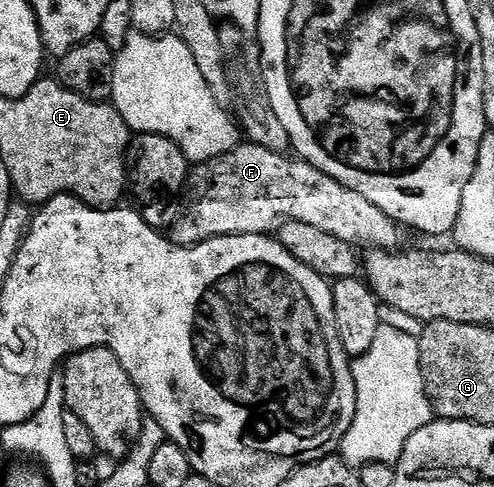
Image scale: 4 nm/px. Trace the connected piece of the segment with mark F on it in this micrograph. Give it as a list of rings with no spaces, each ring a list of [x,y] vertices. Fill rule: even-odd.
[[[240,143],[226,155],[199,162],[189,172],[186,212],[171,226],[170,240],[175,245],[200,245],[215,237],[237,237],[247,233],[267,234],[285,221],[297,221],[310,223],[310,227],[319,227],[321,231],[327,231],[354,247],[365,245],[365,250],[368,251],[396,251],[403,246],[400,244],[404,241],[405,230],[399,221],[386,215],[386,211],[374,207],[374,203],[370,203],[370,199],[365,199],[363,195],[358,195],[358,191],[350,191],[350,187],[346,187],[338,179],[326,175],[321,169],[315,169],[309,161],[291,161],[290,158],[288,153],[279,153],[261,145]]]

